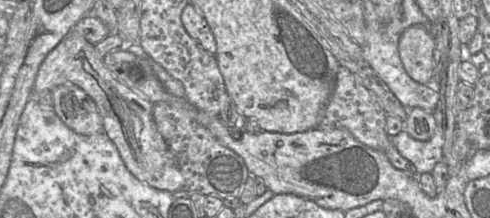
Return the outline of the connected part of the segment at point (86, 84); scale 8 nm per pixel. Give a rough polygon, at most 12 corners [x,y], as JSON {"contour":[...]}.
{"contour":[[73,30],[41,63],[33,96],[63,84],[94,100],[135,178],[184,188],[154,104],[117,80]]}

